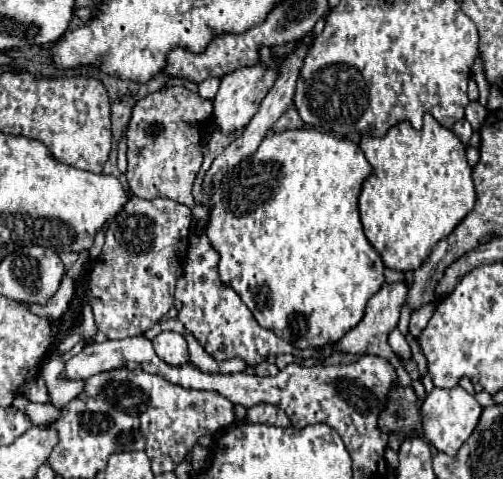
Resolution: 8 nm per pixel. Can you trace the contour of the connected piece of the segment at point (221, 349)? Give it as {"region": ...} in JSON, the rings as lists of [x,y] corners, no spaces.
{"region":[[[191,233],[185,273],[177,281],[177,291],[175,291],[175,307],[179,311],[177,319],[187,327],[187,331],[195,335],[195,339],[203,345],[203,349],[211,357],[219,361],[241,357],[251,367],[255,367],[269,355],[285,355],[285,353],[297,353],[297,357],[307,357],[307,359],[323,359],[321,349],[297,349],[289,341],[277,337],[273,331],[263,329],[255,321],[251,311],[243,305],[239,295],[233,289],[227,289],[219,281],[217,261],[219,255],[215,253],[215,249],[211,249],[207,237]]]}

